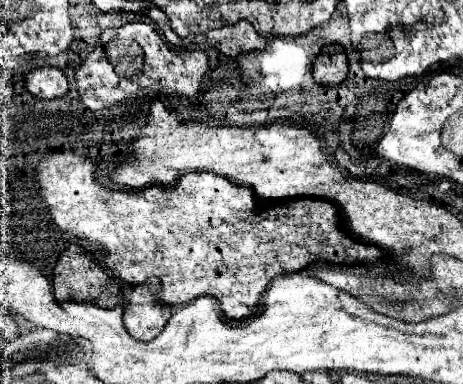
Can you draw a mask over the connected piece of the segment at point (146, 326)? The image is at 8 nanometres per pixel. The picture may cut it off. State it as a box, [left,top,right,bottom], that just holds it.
[124,277,166,342]

